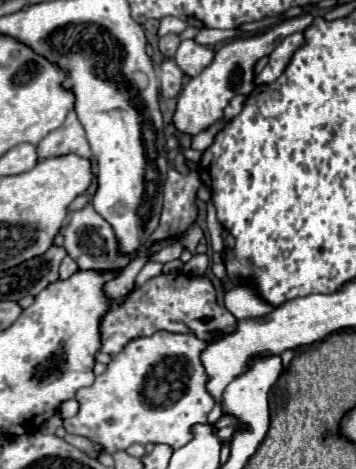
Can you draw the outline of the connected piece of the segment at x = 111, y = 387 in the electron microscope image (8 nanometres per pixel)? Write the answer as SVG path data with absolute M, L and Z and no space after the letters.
M158 331L158 335L130 341L112 357L108 369L96 377L92 387L78 391L76 401L80 403L80 413L72 419L64 419L64 429L102 443L106 453L128 449L132 443L154 443L154 439L156 443L170 443L170 447L180 449L194 437L192 427L206 423L206 417L216 403L206 389L208 375L200 361L200 353L204 349L206 341L196 335L170 335L168 331Z

